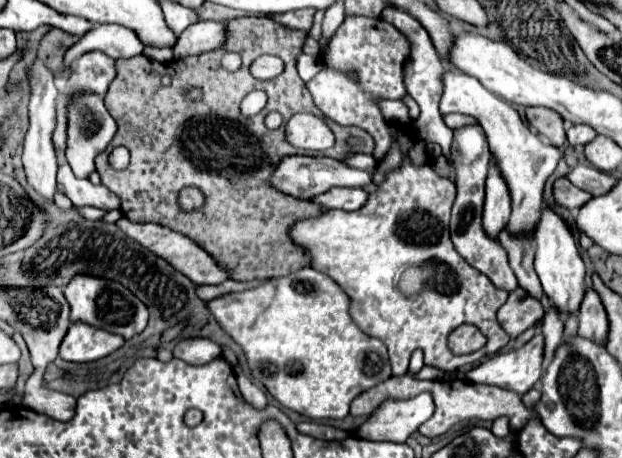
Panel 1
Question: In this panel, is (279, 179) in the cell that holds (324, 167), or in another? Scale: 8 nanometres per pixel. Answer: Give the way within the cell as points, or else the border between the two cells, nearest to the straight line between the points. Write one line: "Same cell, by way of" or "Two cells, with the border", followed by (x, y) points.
Same cell, by way of (302, 160)

